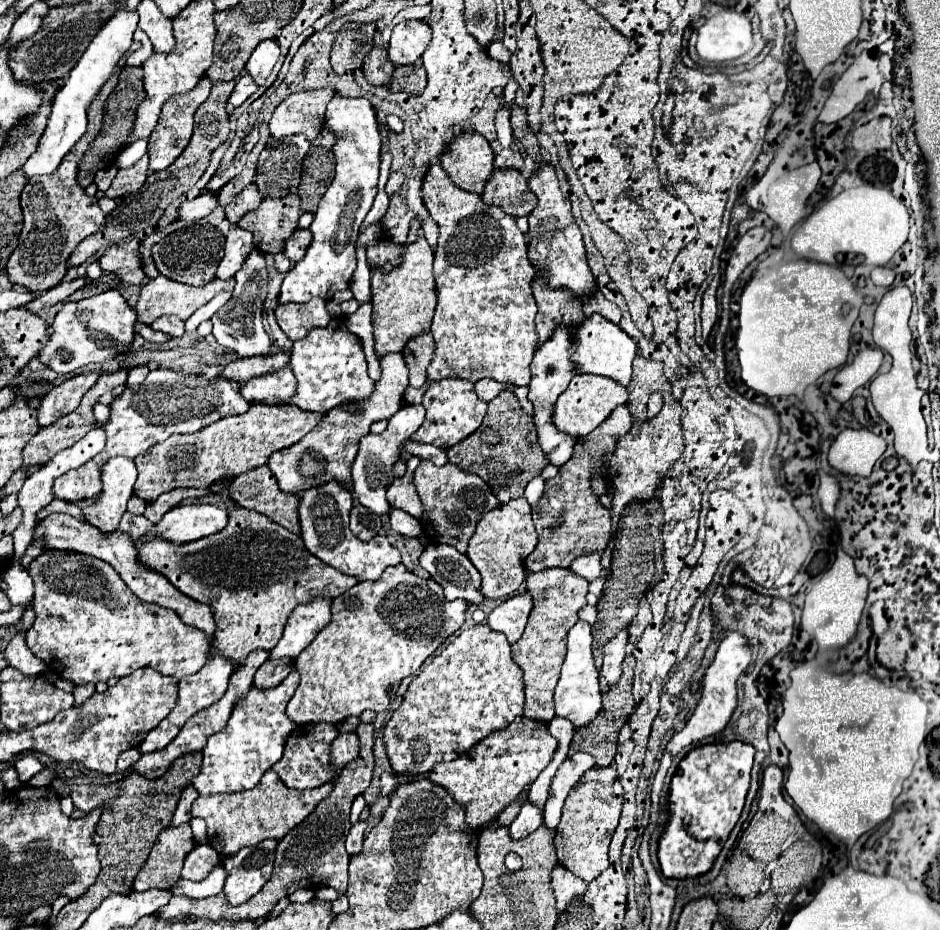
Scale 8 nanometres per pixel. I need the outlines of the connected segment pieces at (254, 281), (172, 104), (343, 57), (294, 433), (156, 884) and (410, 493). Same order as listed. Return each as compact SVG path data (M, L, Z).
M254 250L252 254L248 254L248 258L244 260L242 268L236 272L236 288L232 292L232 298L212 316L212 324L214 324L214 338L218 344L232 348L240 358L248 358L248 356L268 356L274 354L274 344L270 340L270 336L264 332L262 322L260 322L260 314L262 314L262 306L266 300L266 292L268 292L268 264L266 258L260 250Z
M202 78L194 90L190 90L190 92L186 92L186 94L178 94L178 96L170 98L170 100L162 106L158 124L156 124L156 128L152 130L152 136L150 136L150 140L148 140L150 172L158 172L158 170L168 168L168 166L184 152L184 148L188 146L190 136L192 136L192 116L194 116L194 112L198 110L198 106L208 98L210 88L212 88L212 82L210 82L208 78Z
M346 24L336 36L330 52L330 64L336 74L350 74L362 68L364 58L374 48L374 24Z
M252 404L248 412L212 422L194 434L174 434L166 442L152 446L146 456L134 460L138 468L134 494L144 502L152 502L172 488L210 488L218 480L240 476L264 466L274 452L298 442L318 424L320 418L320 414L304 412L290 404Z
M190 824L166 828L154 842L150 856L134 880L134 890L144 892L150 888L170 890L180 880L180 870L186 854L196 846Z
M410 456L410 458L406 460L406 466L408 466L408 468L406 468L406 474L404 474L402 478L396 478L396 480L392 482L392 486L388 488L388 494L386 494L390 506L402 508L404 512L408 512L408 514L414 516L414 518L420 518L420 516L422 516L422 502L420 502L420 498L418 498L418 492L416 492L416 488L414 488L414 482L412 482L414 470L418 468L420 462L422 462L422 458Z

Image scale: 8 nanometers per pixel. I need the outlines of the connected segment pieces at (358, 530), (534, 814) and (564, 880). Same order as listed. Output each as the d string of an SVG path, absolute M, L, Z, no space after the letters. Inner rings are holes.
M354 506L350 512L350 530L356 538L360 538L362 542L368 542L370 538L374 538L378 534L378 530L382 528L380 516L370 512L364 506Z
M524 800L520 806L520 814L510 824L510 836L512 838L524 838L530 832L534 832L544 822L544 810L536 806L530 800Z
M556 864L556 868L552 870L552 888L556 894L558 914L564 914L572 904L580 902L586 894L586 882L578 880L572 872L568 872L560 864Z

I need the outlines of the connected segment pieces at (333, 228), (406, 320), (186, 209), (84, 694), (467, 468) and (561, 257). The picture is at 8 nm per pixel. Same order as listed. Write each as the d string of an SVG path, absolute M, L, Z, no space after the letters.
M336 94L326 108L326 126L336 138L332 146L332 152L336 156L336 176L322 196L314 222L310 224L314 238L306 250L306 256L286 274L286 280L278 294L280 304L310 302L312 298L330 300L336 292L350 288L356 268L354 242L358 238L360 224L372 208L372 200L376 196L380 168L380 134L372 104L366 98L342 98Z
M424 236L408 244L402 252L402 262L388 274L380 266L372 270L372 324L376 340L376 356L382 358L390 352L402 352L408 340L428 334L432 324L432 314L436 306L434 278L432 278L432 248Z
M202 192L200 196L196 196L196 198L192 198L192 200L186 200L186 202L180 206L178 214L180 214L182 220L200 220L200 218L208 216L210 212L214 212L216 208L218 208L218 198L216 198L216 194L212 194L212 192Z
M86 684L86 686L76 686L72 696L74 696L74 706L82 706L90 696L94 694L94 684Z
M500 392L490 404L484 422L472 432L466 440L458 442L448 450L448 460L464 472L478 474L492 488L492 494L500 504L508 504L514 498L524 494L526 484L540 476L542 468L548 464L548 458L538 446L536 426L530 416L526 416L514 396L514 392Z
M542 162L538 172L528 182L530 190L538 198L538 206L532 210L530 218L530 244L528 244L528 260L536 268L536 272L542 272L544 284L548 288L564 288L570 290L576 298L594 296L596 292L596 280L592 276L592 270L588 266L586 248L582 242L582 234L578 224L572 218L570 202L564 198L558 186L556 172L550 164Z

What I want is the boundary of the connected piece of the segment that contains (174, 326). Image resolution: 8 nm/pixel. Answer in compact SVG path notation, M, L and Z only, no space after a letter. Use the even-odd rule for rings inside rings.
M160 316L150 324L154 330L166 332L170 336L182 336L184 334L184 322L178 316Z

